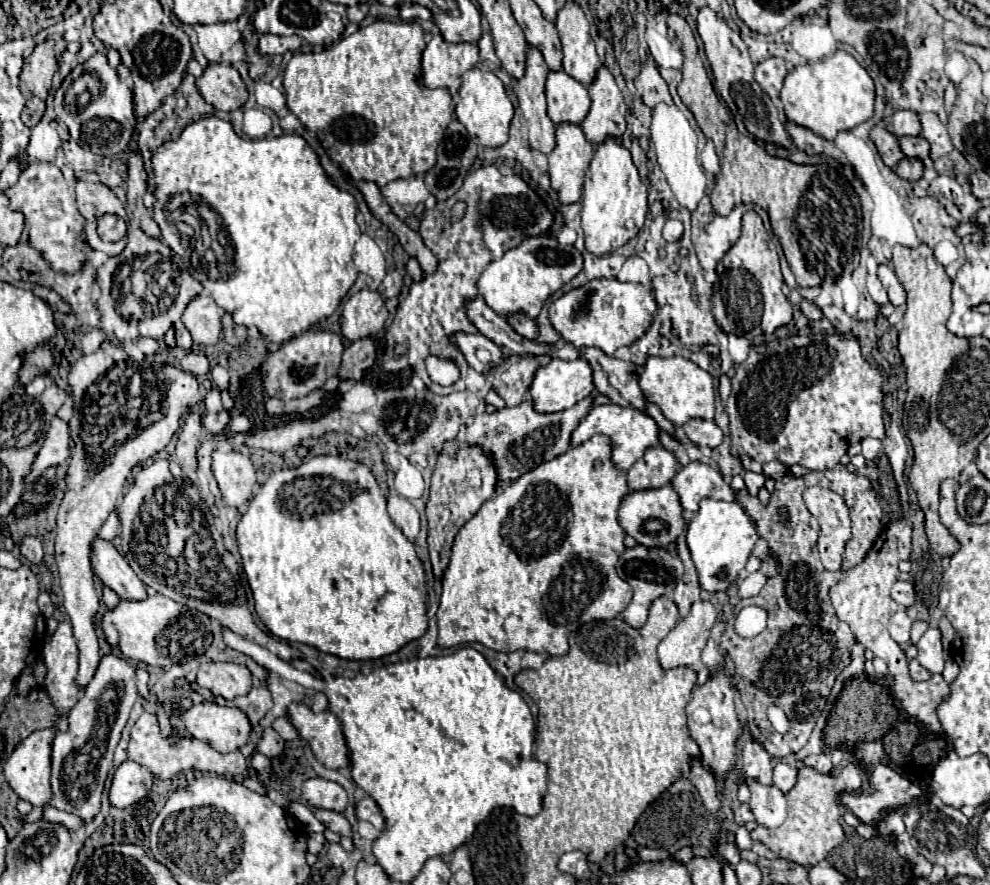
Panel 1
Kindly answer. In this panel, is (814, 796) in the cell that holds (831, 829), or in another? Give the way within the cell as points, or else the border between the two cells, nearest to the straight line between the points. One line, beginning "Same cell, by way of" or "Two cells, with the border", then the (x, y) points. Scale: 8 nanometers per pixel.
Same cell, by way of (833, 829)

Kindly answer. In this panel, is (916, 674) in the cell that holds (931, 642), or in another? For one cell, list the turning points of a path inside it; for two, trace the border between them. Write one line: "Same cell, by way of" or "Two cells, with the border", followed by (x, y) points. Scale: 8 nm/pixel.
Two cells, with the border (916, 659), (919, 661), (919, 664), (923, 666), (924, 669), (927, 669), (928, 673), (931, 673), (932, 675)

